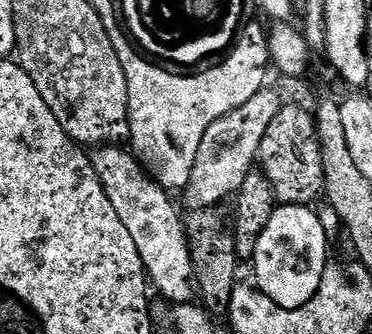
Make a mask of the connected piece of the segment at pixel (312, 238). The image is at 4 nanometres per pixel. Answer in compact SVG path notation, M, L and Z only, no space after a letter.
M279 205L272 220L268 220L268 228L264 228L264 236L260 236L260 244L256 244L252 259L254 274L258 277L257 289L267 299L270 297L273 305L285 310L295 310L308 304L308 300L316 296L326 271L326 250L328 243L324 231L311 207Z

